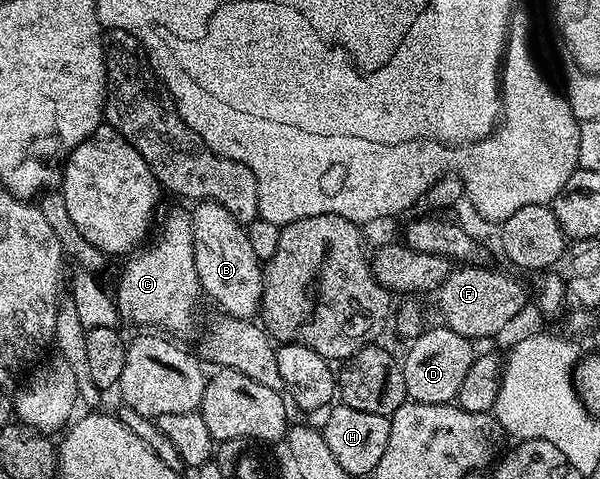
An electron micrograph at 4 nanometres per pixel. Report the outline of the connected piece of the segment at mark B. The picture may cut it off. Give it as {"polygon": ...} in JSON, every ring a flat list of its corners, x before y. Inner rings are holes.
{"polygon":[[213,200,199,201,191,209,192,233,194,234,194,266,198,266,198,278,203,295,212,300,225,315,251,320,259,313,262,302,262,282,264,281,264,270,258,254,250,247,245,225,237,222,234,214]]}

